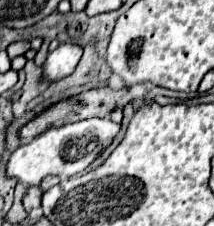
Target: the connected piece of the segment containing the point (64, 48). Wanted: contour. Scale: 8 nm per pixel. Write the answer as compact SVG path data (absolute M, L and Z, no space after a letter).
M70 43L58 45L54 51L48 53L48 59L42 67L42 81L56 83L56 81L64 79L66 75L70 75L76 69L80 57L82 57L82 47L70 45Z

